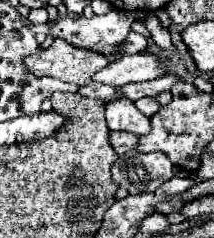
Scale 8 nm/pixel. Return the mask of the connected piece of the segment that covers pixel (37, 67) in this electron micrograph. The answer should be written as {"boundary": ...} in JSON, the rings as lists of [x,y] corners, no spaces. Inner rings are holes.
{"boundary":[[[53,40],[53,44],[33,56],[27,56],[25,68],[39,76],[53,76],[63,82],[75,82],[79,86],[85,86],[91,82],[91,76],[101,70],[105,64],[113,62],[115,56],[103,56],[93,54],[91,50],[81,50],[65,40]]]}

